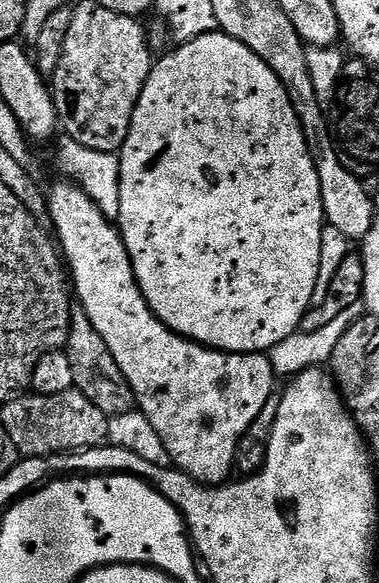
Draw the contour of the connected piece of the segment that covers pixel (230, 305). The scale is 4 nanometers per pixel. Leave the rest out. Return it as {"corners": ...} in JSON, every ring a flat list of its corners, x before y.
{"corners":[[215,31,201,34,187,43,180,43,154,61,151,73,141,90,137,110,133,110,133,122,129,126,129,138,125,138,119,157,119,185,121,206,117,227,123,235,125,250,133,262,133,270,153,314,169,326,178,336,215,348,218,352,270,353,277,342,285,342,294,332,300,331,303,319,317,299,317,274,321,274,321,234,325,227,321,182,317,178,317,166,309,154,301,122,289,102,285,86,269,70,245,42]]}

